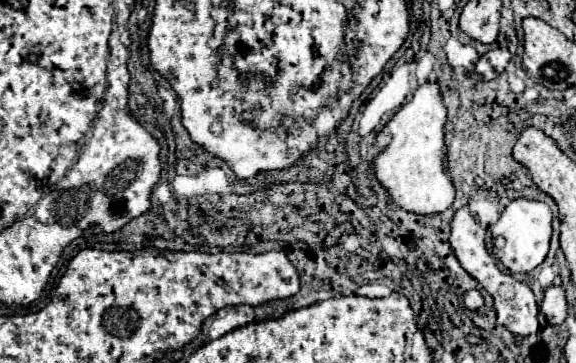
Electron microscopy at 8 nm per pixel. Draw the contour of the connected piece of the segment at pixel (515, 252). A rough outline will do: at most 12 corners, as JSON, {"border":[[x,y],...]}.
{"border":[[509,202],[493,224],[493,254],[511,272],[547,256],[551,208]]}

